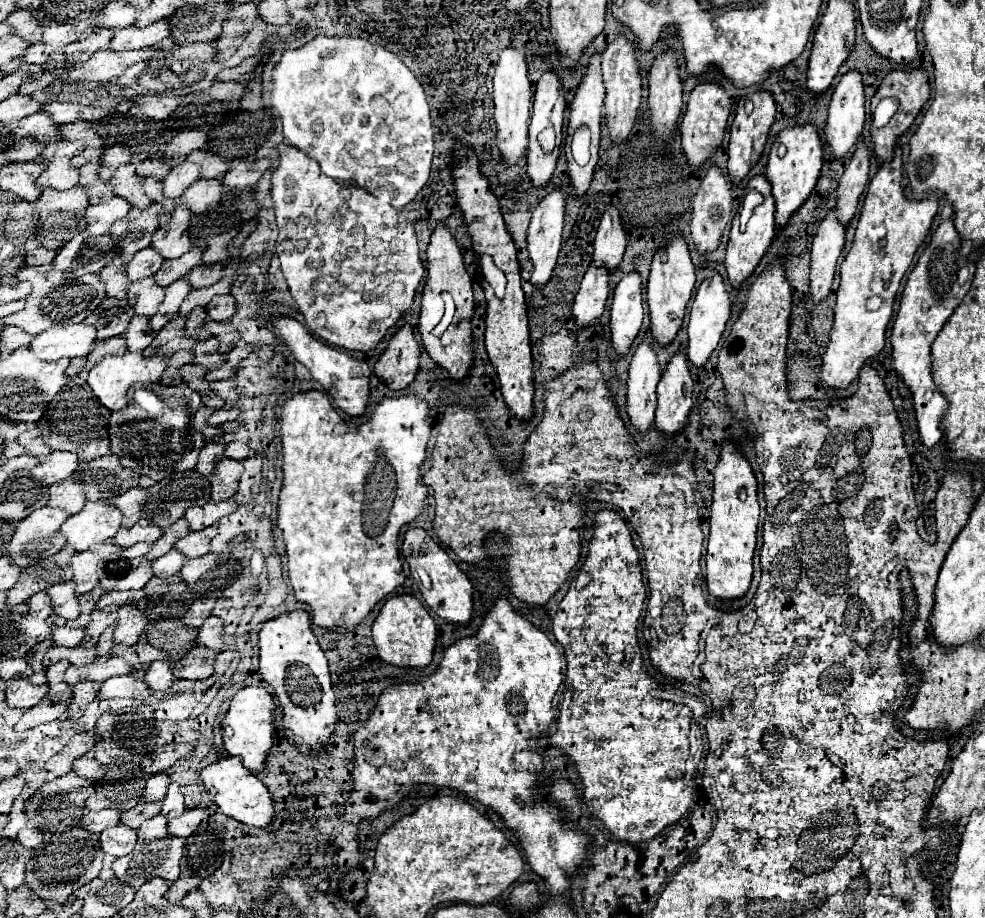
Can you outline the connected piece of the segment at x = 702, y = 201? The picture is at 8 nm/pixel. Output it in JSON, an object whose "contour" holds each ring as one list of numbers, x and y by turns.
{"contour":[[710,167,706,177,700,183,700,189,692,201,692,219,690,219,690,233,692,241,698,249,698,253,712,253,718,249,722,241,722,233,726,225,732,221,732,191,728,181,722,177,722,171,718,167]]}

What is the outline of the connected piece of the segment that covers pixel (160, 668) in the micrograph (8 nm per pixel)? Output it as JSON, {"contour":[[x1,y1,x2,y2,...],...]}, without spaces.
{"contour":[[154,661,150,665,150,669,146,671,144,681,148,683,148,687,152,691,164,691,164,689,172,687,172,683,176,681,176,677,174,677,172,665,168,661]]}

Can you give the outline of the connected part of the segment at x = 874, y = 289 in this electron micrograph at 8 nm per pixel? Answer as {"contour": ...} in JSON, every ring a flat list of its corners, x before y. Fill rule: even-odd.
{"contour":[[896,149,894,159,884,163,868,185,854,243,840,265,834,325,820,367,820,383,826,389,846,389,858,377,862,365,882,351,886,339,884,333,890,323,898,287,910,269,918,247,928,237,934,215,938,211,936,197,924,201,908,201,902,193,900,181,902,165,900,151]]}

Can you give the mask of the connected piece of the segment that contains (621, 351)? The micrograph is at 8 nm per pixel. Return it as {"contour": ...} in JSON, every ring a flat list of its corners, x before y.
{"contour":[[630,273,618,283,614,291,612,315,610,315,612,347,620,357,626,357,626,353,630,351,632,341,640,333,642,319,644,319,644,307,642,307,640,275]]}

